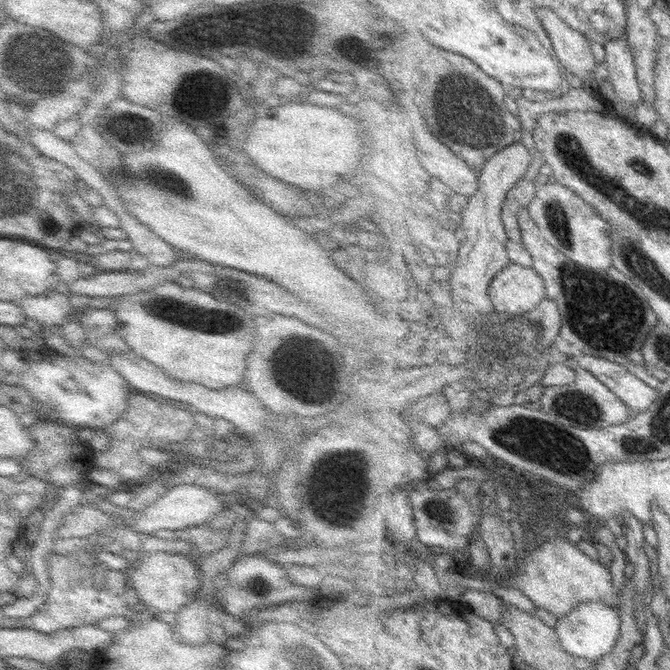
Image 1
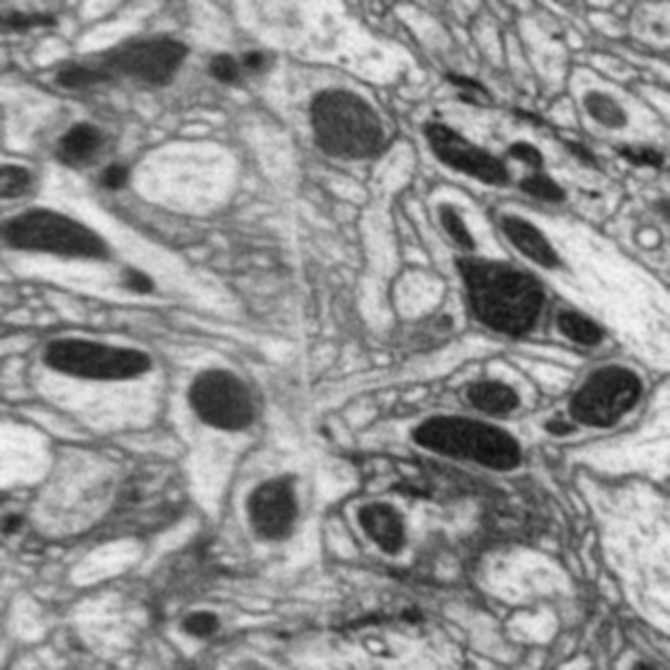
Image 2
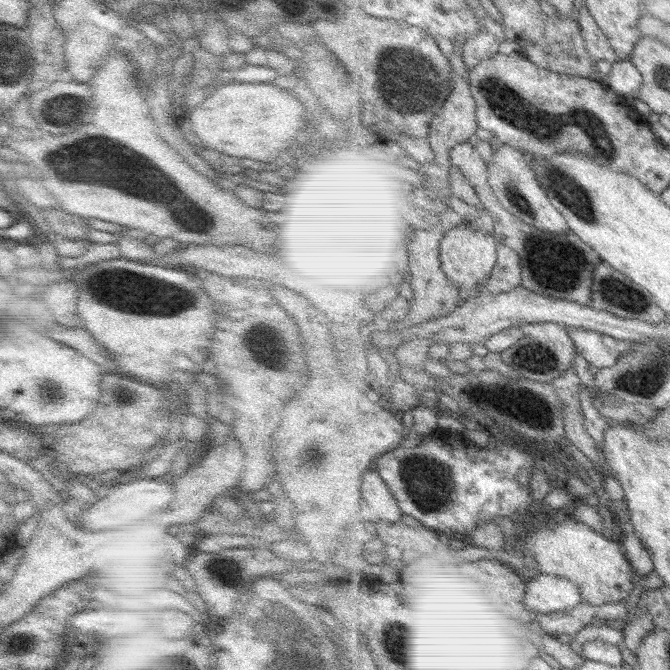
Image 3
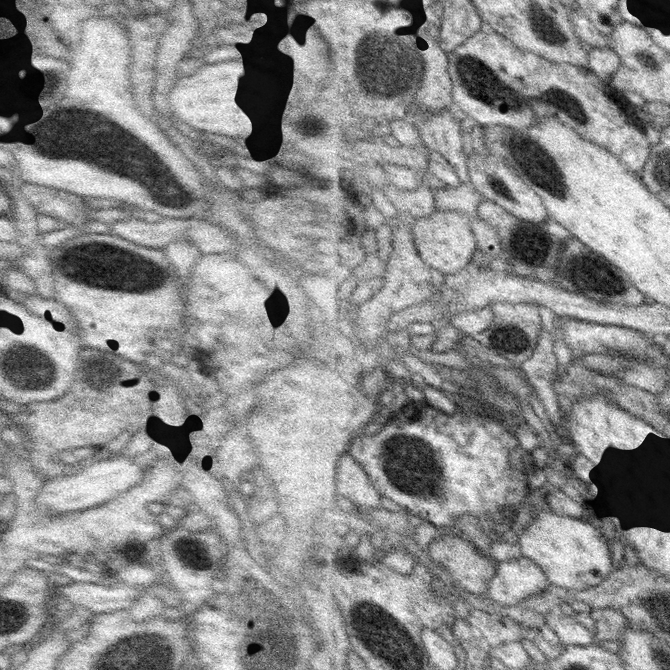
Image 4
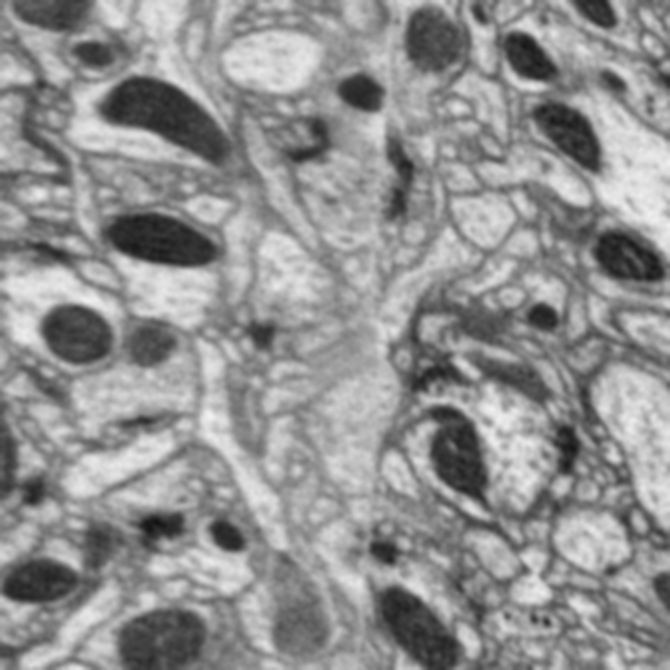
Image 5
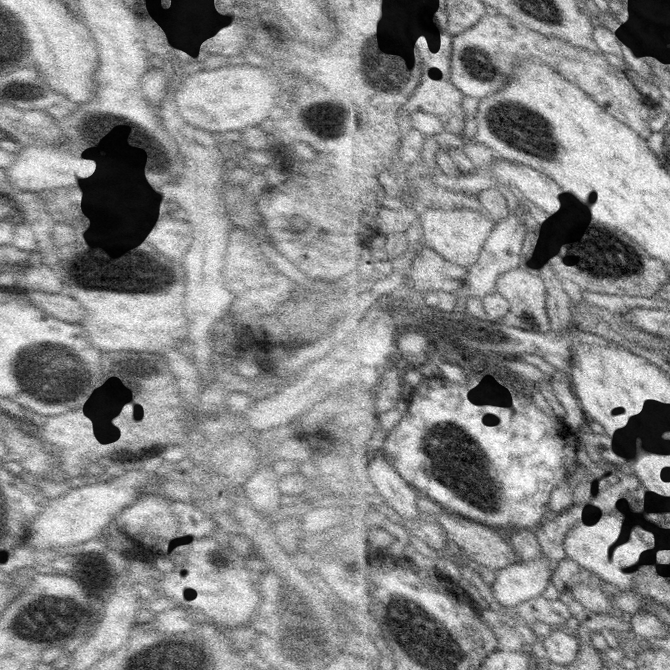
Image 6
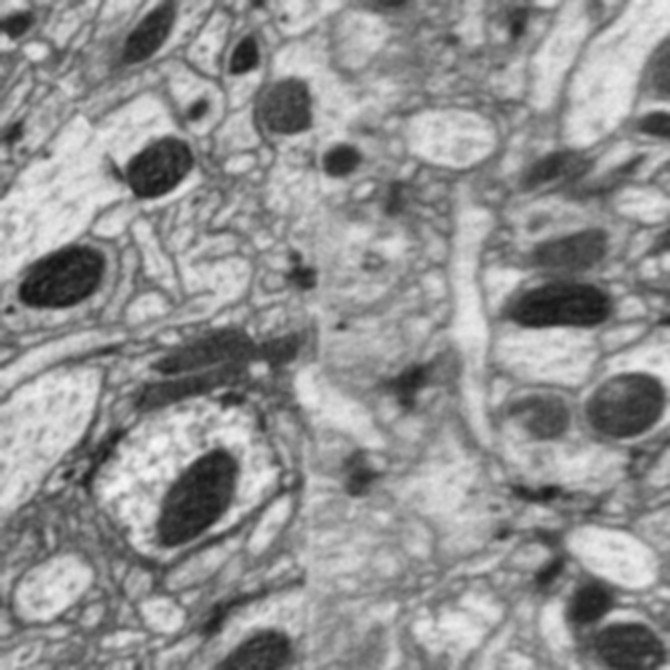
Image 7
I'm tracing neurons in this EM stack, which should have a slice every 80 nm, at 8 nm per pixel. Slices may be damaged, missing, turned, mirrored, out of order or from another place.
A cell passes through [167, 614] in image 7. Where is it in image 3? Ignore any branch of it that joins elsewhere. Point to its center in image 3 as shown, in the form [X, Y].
[546, 594]

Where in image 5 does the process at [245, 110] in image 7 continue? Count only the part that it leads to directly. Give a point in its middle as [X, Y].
[488, 95]

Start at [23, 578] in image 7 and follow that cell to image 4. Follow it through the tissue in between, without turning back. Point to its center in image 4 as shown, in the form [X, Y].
[575, 555]

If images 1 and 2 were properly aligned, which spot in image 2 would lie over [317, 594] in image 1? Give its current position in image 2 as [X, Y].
[266, 619]

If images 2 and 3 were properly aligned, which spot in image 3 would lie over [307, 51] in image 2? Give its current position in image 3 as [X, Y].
[378, 2]

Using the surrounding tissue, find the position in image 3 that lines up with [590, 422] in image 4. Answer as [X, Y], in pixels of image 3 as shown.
[613, 439]

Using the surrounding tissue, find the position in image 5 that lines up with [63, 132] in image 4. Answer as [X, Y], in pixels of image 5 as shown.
[127, 100]

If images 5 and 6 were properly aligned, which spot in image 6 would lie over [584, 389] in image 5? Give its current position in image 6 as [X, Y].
[577, 389]

